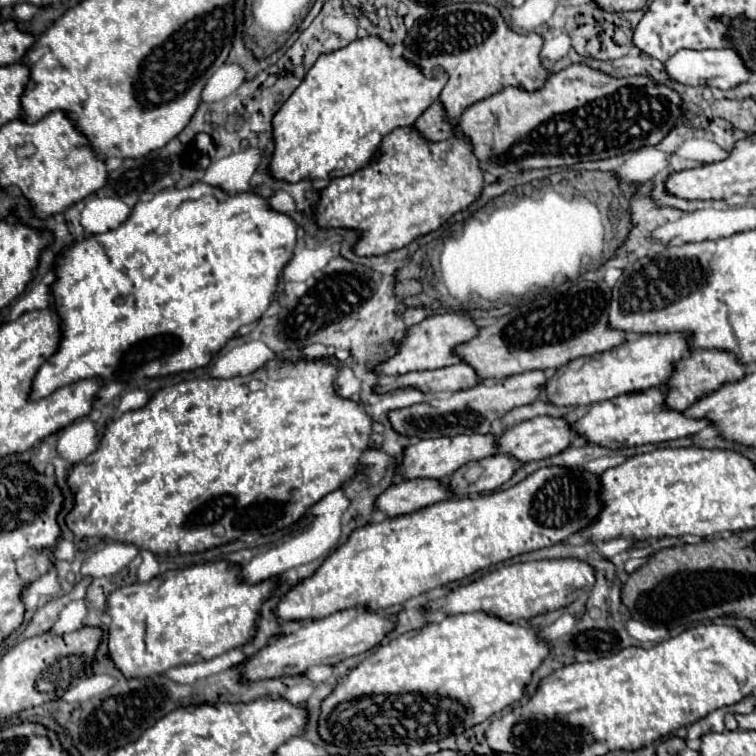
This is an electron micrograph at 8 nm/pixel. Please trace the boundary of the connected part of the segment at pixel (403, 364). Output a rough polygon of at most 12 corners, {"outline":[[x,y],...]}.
{"outline":[[443,313],[407,327],[375,371],[393,377],[459,363],[473,319]]}

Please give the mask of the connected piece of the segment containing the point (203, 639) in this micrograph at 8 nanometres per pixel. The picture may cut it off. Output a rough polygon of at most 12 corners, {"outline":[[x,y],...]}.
{"outline":[[213,561],[115,589],[107,649],[127,679],[255,635],[273,581]]}

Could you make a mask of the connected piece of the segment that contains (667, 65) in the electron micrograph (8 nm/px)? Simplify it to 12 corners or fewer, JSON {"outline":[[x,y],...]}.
{"outline":[[681,49],[663,63],[681,85],[731,89],[749,79],[733,49]]}

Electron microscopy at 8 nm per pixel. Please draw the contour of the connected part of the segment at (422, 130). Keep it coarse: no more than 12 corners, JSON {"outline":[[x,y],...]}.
{"outline":[[431,103],[417,117],[417,129],[425,141],[453,137],[453,125],[445,109]]}

